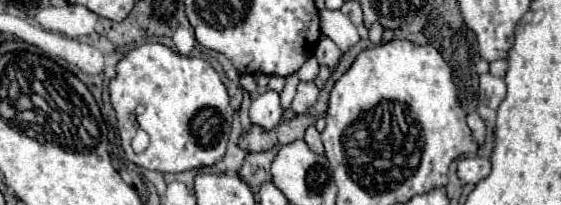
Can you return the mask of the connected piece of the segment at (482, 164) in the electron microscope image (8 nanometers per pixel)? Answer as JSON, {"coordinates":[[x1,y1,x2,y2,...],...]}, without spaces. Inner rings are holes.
{"coordinates":[[468,156,458,162,458,178,466,184,476,184,490,174,490,160,480,156]]}

